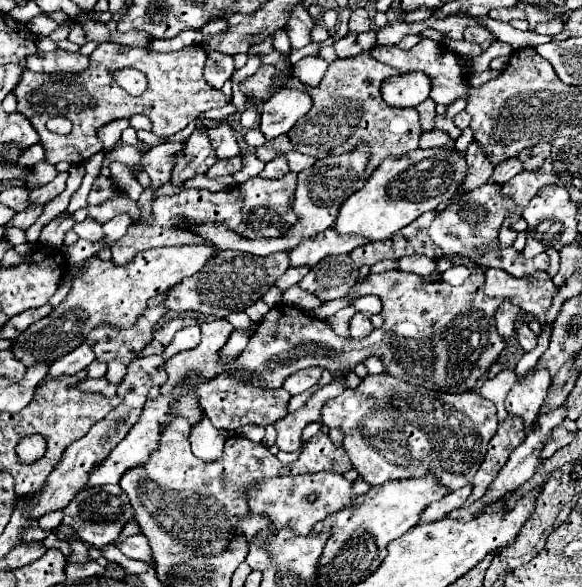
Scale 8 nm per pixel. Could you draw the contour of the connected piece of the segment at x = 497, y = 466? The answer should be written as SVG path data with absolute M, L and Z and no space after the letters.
M508 414L508 418L498 424L498 432L494 434L494 438L488 444L486 458L472 480L474 492L466 504L472 504L472 500L478 500L478 496L482 496L482 492L486 492L486 488L492 484L496 474L502 470L502 464L506 464L512 450L518 444L522 444L524 438L526 438L526 432L524 432L522 418Z

